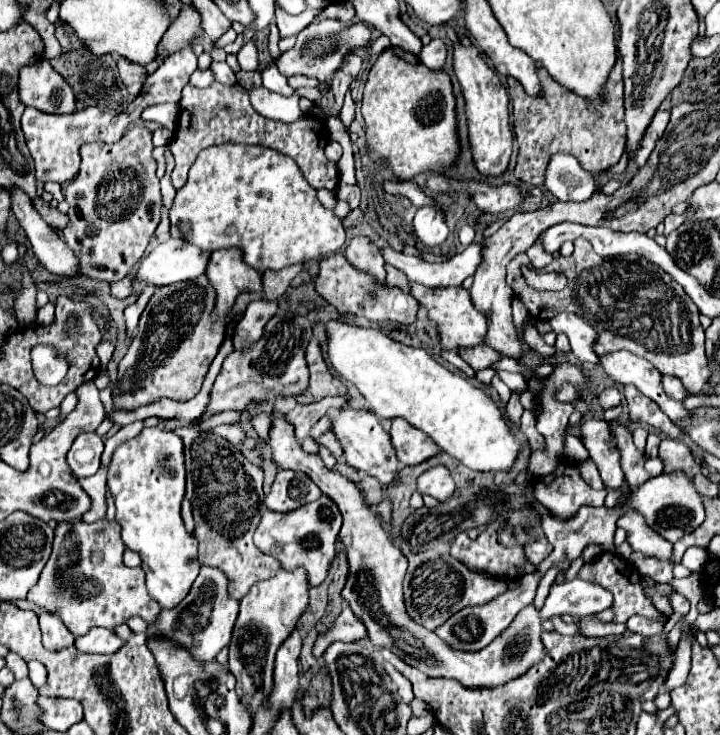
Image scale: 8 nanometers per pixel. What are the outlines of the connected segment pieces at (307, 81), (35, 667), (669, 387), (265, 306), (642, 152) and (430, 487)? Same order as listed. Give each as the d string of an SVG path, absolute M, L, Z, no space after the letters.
M302 75L290 77L290 79L288 79L288 83L290 83L290 87L292 87L292 89L300 89L300 87L318 87L318 85L320 85L316 79L302 77Z
M30 661L30 663L28 663L28 669L30 669L28 679L30 679L36 687L42 687L42 685L46 683L46 667L44 667L42 663L38 663L38 661Z
M664 377L664 389L666 389L668 395L672 395L678 401L684 401L686 395L688 395L686 387L678 379L674 379L674 377Z
M252 301L244 311L244 319L234 329L234 347L250 347L250 343L256 343L276 309L278 301Z
M658 109L656 115L652 117L650 125L646 127L646 131L642 135L642 143L638 145L638 149L636 149L634 157L632 157L638 167L642 167L648 161L648 155L652 153L652 149L658 143L658 139L662 137L662 133L664 133L664 129L668 125L668 119L670 119L670 111L668 109Z
M442 465L428 469L418 479L418 491L424 495L432 495L438 501L446 501L448 497L452 497L454 489L456 489L454 479L452 479L450 471Z

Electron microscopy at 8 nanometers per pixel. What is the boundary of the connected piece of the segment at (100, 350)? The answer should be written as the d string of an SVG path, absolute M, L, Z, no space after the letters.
M103 339L101 343L97 346L96 353L101 362L101 370L106 370L107 363L109 363L110 359L112 358L114 350L115 347L106 339Z

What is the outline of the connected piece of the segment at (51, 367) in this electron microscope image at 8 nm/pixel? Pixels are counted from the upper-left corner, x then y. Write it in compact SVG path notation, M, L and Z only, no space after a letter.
M37 345L31 351L34 375L42 385L58 385L68 373L66 357L60 357L58 349L48 345Z

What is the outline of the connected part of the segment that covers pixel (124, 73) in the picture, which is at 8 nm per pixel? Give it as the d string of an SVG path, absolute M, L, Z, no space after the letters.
M120 59L118 61L118 71L120 71L120 79L124 85L132 85L132 83L144 83L148 73L144 67L138 67L138 65L132 65L132 63L126 63L126 59Z

